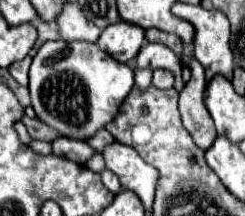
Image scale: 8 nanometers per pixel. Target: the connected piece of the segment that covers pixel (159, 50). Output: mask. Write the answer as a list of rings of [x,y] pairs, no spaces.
[[[145,43],[141,47],[137,59],[135,59],[135,65],[141,67],[141,69],[149,67],[149,69],[169,69],[169,71],[173,71],[175,73],[175,89],[181,91],[181,87],[183,87],[181,65],[179,65],[177,55],[169,47],[161,45],[161,43]]]

